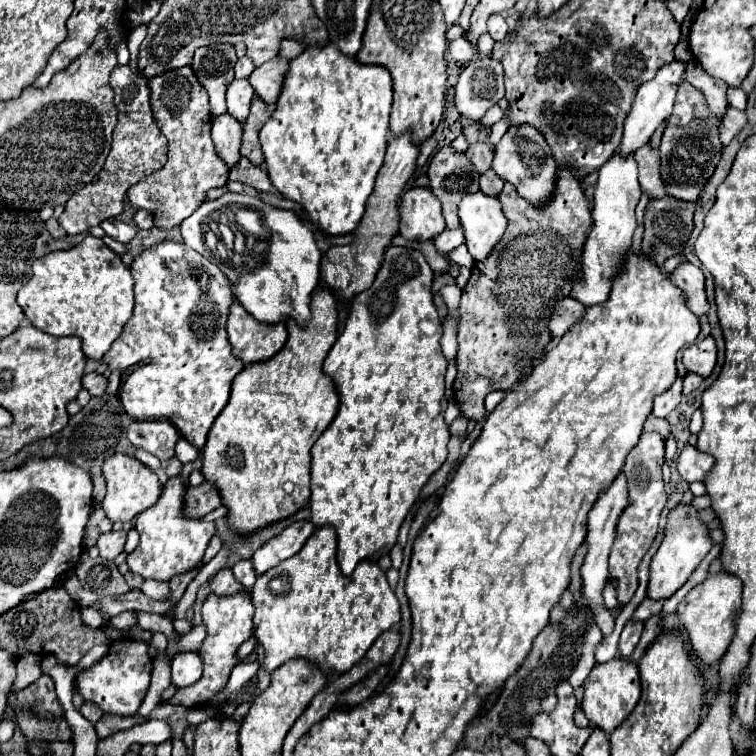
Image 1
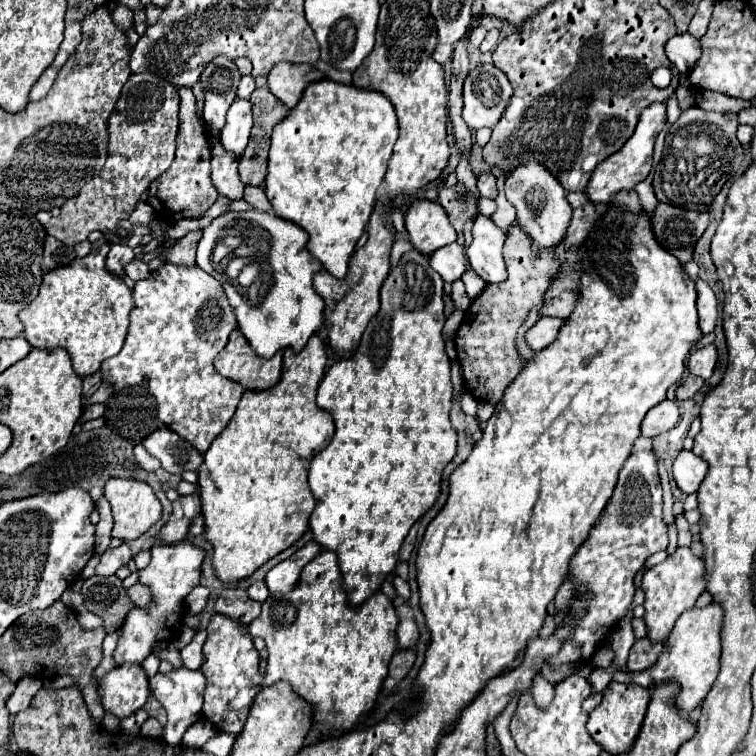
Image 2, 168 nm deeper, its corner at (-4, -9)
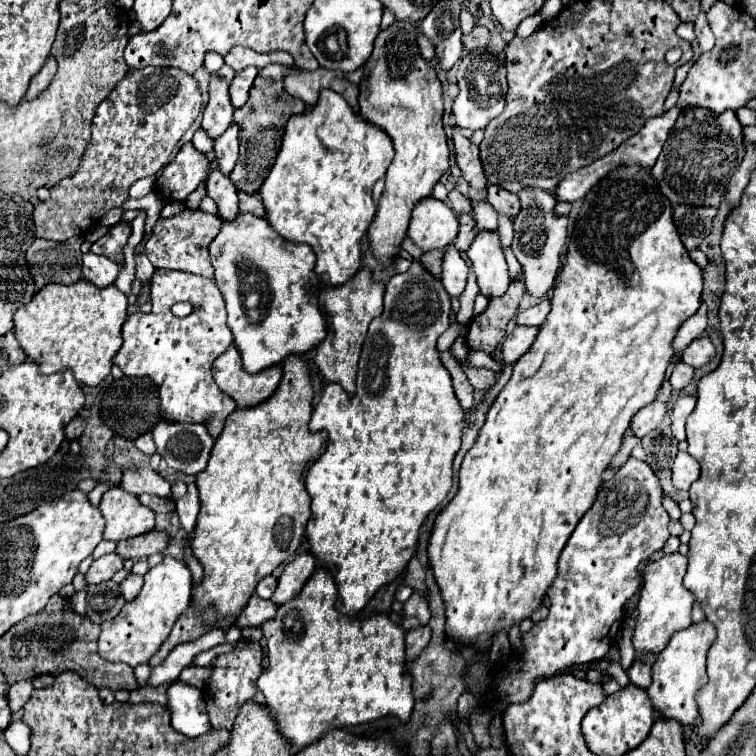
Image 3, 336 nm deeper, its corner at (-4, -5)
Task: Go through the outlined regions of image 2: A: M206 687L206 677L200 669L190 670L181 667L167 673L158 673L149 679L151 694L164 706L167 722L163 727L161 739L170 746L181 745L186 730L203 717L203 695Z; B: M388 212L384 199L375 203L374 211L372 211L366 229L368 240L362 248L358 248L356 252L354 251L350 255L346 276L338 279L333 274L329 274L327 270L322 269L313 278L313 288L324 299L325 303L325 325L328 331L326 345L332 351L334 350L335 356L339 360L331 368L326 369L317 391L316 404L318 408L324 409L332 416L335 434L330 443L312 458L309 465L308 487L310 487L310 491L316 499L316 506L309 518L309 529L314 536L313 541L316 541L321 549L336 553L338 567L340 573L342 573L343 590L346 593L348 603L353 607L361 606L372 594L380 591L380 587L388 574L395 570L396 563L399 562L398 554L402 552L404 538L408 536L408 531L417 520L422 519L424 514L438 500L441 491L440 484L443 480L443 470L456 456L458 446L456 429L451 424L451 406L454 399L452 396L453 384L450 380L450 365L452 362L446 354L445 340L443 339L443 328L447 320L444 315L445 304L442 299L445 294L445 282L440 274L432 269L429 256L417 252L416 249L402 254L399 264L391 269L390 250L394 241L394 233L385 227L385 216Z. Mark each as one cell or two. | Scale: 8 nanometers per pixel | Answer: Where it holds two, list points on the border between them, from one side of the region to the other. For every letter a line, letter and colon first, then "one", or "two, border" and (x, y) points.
A: one
B: two, border (391, 269), (379, 290), (377, 312), (363, 330), (353, 353), (339, 359)

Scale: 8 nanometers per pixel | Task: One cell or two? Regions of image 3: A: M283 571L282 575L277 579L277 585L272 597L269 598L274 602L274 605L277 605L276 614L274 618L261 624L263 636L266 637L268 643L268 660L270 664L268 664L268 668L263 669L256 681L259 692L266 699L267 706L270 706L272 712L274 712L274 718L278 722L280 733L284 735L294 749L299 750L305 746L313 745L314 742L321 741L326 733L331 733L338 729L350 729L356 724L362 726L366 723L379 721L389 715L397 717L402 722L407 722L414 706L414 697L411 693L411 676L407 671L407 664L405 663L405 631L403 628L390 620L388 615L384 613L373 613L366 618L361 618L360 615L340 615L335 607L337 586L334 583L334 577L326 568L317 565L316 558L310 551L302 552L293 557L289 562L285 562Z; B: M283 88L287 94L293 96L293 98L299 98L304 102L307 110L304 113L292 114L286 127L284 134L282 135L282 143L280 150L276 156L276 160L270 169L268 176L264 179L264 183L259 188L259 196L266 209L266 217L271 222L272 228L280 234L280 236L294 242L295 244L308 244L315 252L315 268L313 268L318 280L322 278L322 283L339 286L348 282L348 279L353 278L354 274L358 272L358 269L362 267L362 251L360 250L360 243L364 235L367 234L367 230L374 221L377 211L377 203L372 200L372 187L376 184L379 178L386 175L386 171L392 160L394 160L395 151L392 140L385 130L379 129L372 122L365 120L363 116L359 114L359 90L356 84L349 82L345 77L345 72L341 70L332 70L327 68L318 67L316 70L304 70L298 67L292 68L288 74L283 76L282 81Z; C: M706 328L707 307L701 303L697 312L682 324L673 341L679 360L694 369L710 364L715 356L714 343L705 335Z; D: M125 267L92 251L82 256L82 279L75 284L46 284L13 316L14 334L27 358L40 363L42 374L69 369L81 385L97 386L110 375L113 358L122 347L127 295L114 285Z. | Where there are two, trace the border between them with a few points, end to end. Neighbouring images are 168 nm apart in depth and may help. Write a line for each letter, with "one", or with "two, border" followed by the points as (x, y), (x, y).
A: two, border (318, 566), (309, 575), (298, 593), (277, 605)
B: two, border (307, 107), (314, 104), (318, 94), (324, 88), (328, 88), (339, 93), (358, 113)
C: two, border (704, 335), (696, 337), (680, 353), (679, 357)
D: two, border (83, 277), (98, 286), (113, 284)

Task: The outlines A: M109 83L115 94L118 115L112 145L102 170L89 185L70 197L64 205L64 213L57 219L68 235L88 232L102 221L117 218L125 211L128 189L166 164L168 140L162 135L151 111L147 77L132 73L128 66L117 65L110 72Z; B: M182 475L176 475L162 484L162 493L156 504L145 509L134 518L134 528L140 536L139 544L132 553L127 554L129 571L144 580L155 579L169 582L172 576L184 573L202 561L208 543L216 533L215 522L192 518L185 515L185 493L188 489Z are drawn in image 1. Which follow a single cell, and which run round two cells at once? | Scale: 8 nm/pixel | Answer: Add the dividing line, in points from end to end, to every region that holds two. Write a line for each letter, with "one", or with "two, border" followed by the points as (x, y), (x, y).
A: one
B: one

